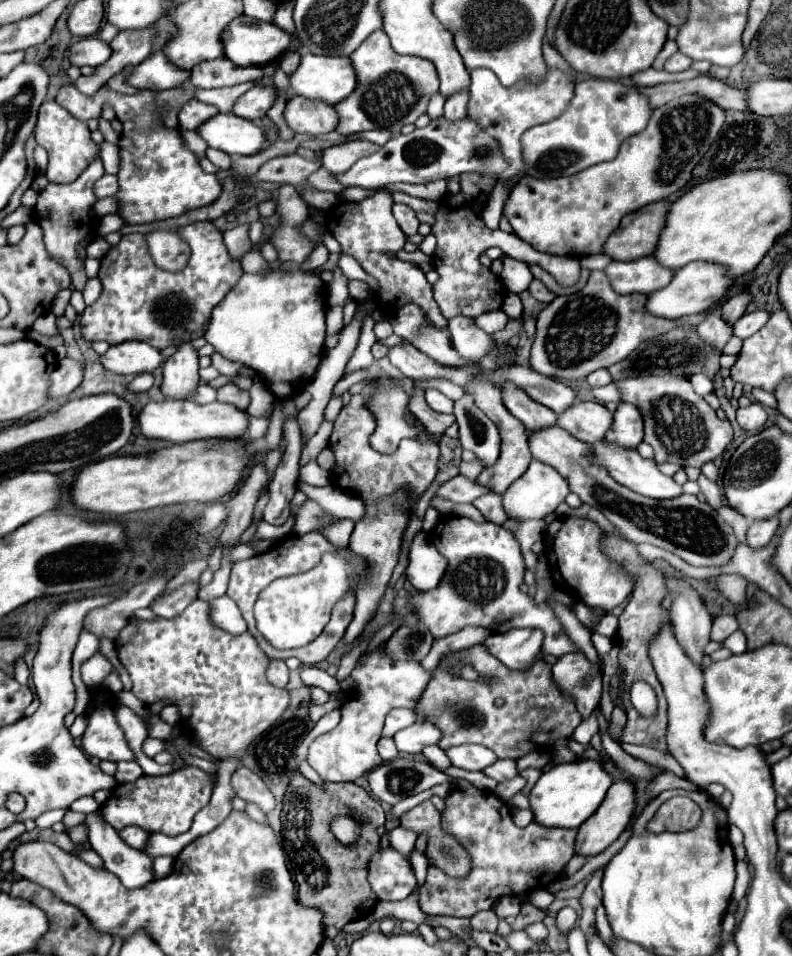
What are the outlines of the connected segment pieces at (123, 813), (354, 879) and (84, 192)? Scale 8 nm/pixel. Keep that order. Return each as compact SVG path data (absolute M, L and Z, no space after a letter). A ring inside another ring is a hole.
M196 766L182 768L180 776L174 772L166 776L140 776L136 782L118 784L112 790L110 798L100 808L102 818L116 830L126 826L142 826L150 832L162 832L168 836L182 834L192 826L196 812L208 804L214 780L216 774L208 774Z
M300 772L292 774L292 782L286 790L284 806L282 806L282 842L284 842L284 850L290 858L290 866L294 870L294 878L298 884L298 904L308 908L316 906L318 910L322 910L324 914L322 924L342 930L348 922L364 918L378 902L376 894L372 892L368 884L368 858L372 856L374 850L378 850L378 842L380 842L380 836L376 832L378 824L384 824L384 822L372 822L372 796L364 788L356 784L326 784L324 788L318 788L316 784L306 780ZM352 810L364 814L366 822L358 820L362 824L360 840L352 846L344 846L334 838L328 822L334 816L350 816Z
M96 158L74 182L70 182L70 184L48 184L48 188L44 192L40 192L38 204L36 204L36 220L44 230L44 244L46 244L48 252L70 270L72 286L76 290L84 290L84 284L88 280L84 274L84 264L76 256L76 248L78 248L78 242L86 240L86 236L88 236L86 222L92 216L90 206L96 202L96 198L92 198L92 184L102 174L104 174L102 160Z

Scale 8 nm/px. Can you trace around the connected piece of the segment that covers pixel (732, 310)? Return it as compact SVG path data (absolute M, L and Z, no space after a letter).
M742 292L742 294L732 296L732 298L726 300L726 302L722 304L722 308L720 308L722 318L732 326L734 322L738 322L738 320L744 316L748 304L750 304L750 294L748 294L748 292Z

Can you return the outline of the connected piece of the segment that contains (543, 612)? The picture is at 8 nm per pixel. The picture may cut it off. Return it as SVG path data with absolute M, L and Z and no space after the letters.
M442 518L438 526L428 534L436 550L448 560L448 568L434 590L416 592L408 608L422 622L432 636L444 638L460 632L466 626L480 626L490 632L508 632L512 628L538 628L544 632L542 654L552 654L556 658L578 652L578 646L568 638L564 626L556 618L554 610L546 602L536 604L528 594L520 590L524 582L524 558L516 536L504 526L492 522L478 524L470 518Z

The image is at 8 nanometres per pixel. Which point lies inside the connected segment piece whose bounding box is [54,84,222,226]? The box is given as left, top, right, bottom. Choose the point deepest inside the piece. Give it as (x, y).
(159, 179)

